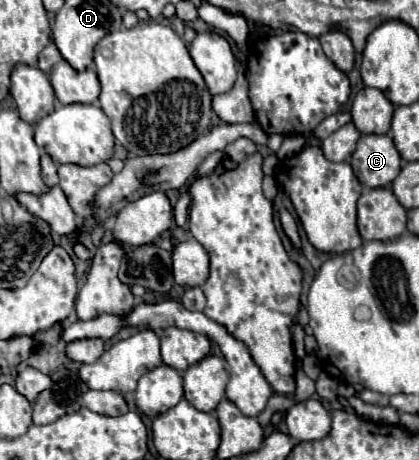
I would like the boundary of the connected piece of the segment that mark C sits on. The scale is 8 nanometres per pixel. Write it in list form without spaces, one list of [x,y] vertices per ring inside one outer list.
[[[362,135],[352,153],[352,169],[366,187],[386,187],[400,173],[400,155],[390,135]]]

